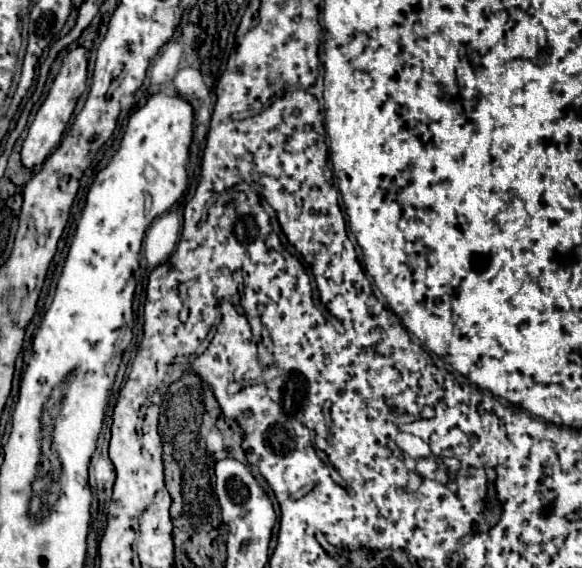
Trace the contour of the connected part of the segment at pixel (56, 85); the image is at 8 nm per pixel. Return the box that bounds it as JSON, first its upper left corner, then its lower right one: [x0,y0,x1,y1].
[21,47,87,169]

